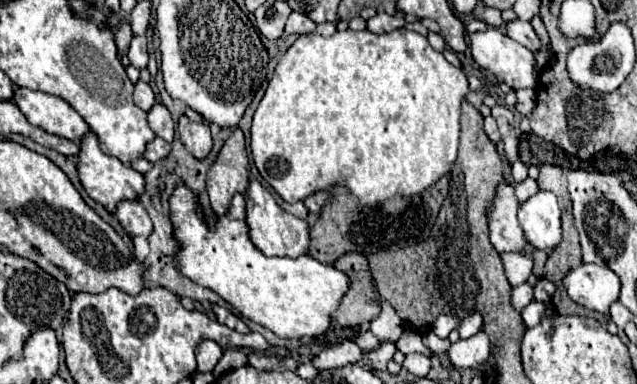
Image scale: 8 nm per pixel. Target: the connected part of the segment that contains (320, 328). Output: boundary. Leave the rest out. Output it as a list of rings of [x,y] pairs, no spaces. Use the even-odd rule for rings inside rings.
[[[176,187],[172,199],[170,199],[170,209],[172,209],[172,223],[174,223],[174,237],[180,243],[180,253],[178,253],[178,267],[180,271],[190,277],[194,283],[216,291],[226,303],[234,305],[244,317],[256,321],[258,325],[270,329],[282,339],[302,339],[302,337],[318,337],[324,335],[332,325],[332,315],[338,309],[342,297],[350,289],[350,277],[332,265],[322,265],[310,255],[302,255],[298,259],[288,259],[288,257],[266,257],[252,241],[248,235],[248,225],[246,225],[246,201],[244,195],[234,195],[232,207],[226,217],[214,217],[216,229],[212,231],[208,221],[200,217],[196,211],[196,195],[186,187]]]

